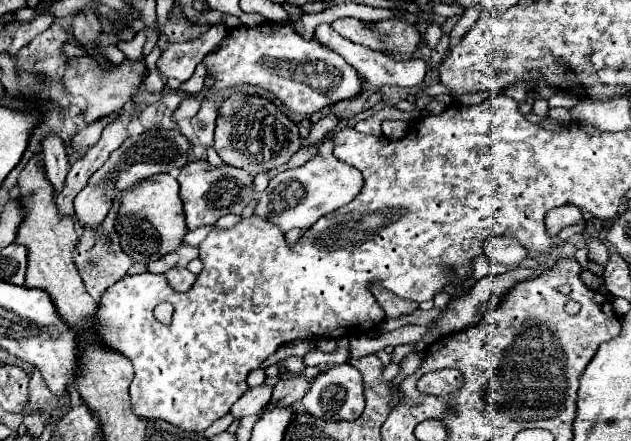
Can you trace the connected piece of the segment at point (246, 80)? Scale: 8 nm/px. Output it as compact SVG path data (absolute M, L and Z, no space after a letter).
M268 22L230 28L218 48L206 54L202 64L212 76L212 88L208 88L210 94L236 86L258 88L284 104L290 112L302 116L356 98L362 92L362 76L334 50L322 46L316 38L304 40L290 26L274 28Z

